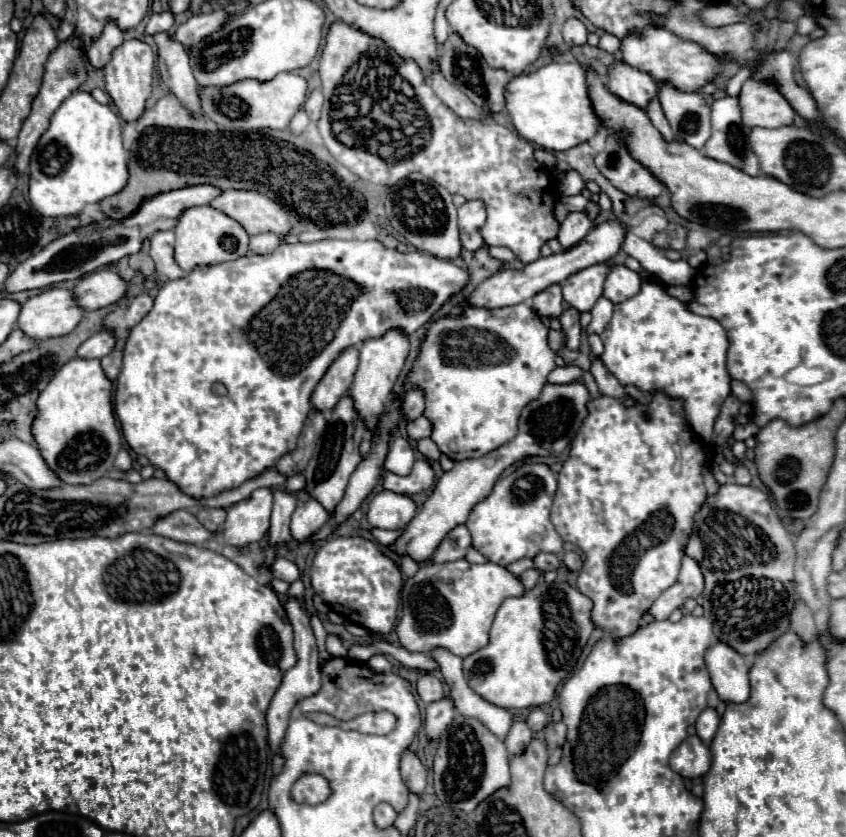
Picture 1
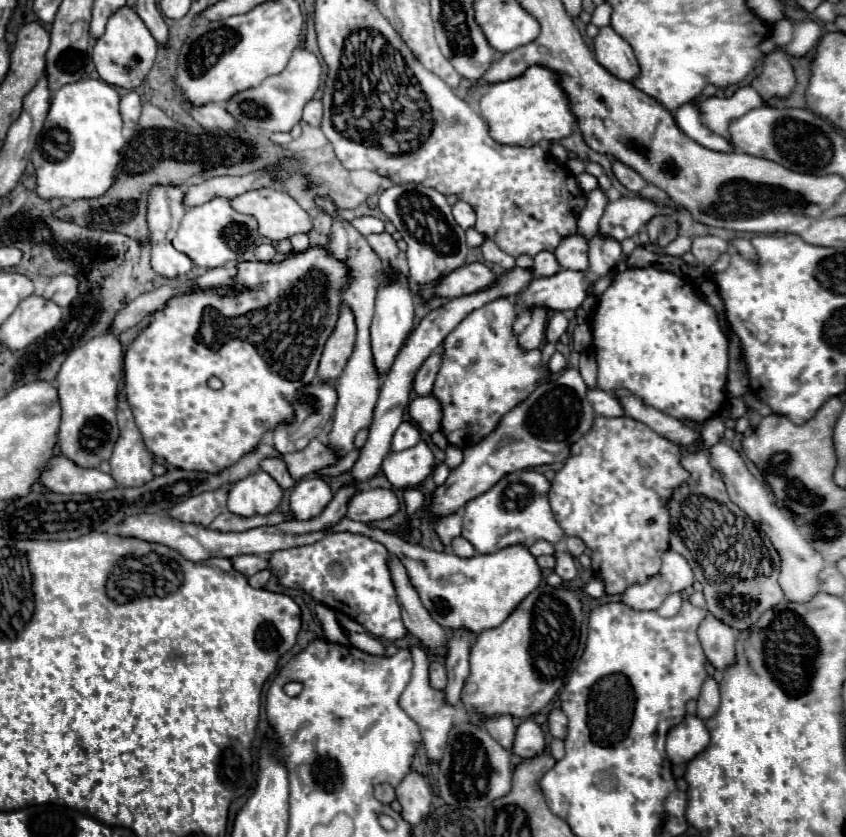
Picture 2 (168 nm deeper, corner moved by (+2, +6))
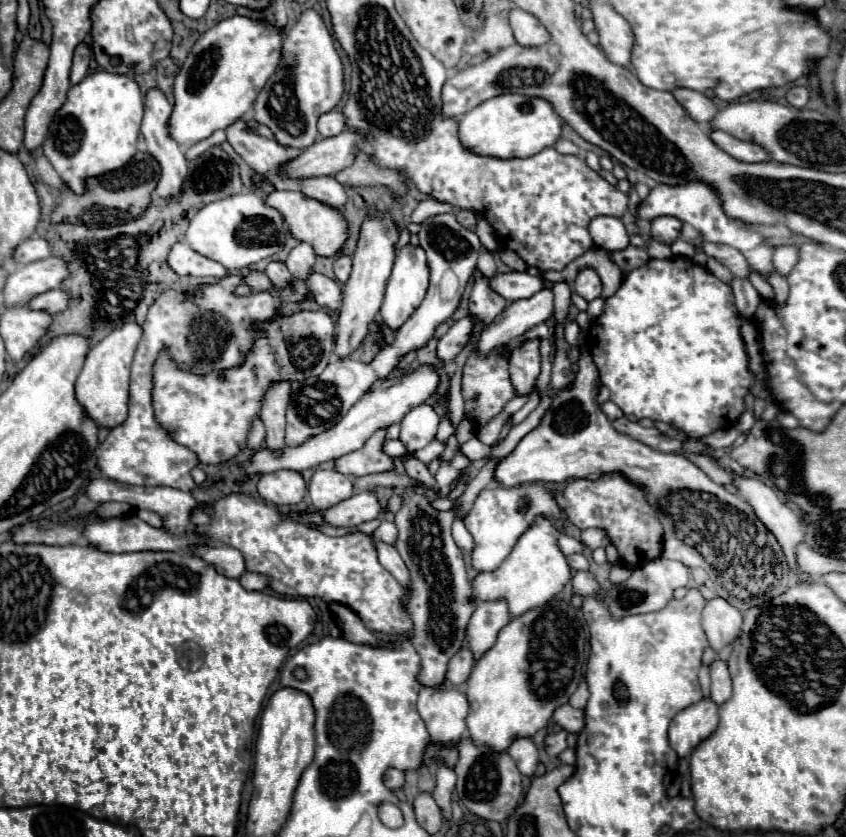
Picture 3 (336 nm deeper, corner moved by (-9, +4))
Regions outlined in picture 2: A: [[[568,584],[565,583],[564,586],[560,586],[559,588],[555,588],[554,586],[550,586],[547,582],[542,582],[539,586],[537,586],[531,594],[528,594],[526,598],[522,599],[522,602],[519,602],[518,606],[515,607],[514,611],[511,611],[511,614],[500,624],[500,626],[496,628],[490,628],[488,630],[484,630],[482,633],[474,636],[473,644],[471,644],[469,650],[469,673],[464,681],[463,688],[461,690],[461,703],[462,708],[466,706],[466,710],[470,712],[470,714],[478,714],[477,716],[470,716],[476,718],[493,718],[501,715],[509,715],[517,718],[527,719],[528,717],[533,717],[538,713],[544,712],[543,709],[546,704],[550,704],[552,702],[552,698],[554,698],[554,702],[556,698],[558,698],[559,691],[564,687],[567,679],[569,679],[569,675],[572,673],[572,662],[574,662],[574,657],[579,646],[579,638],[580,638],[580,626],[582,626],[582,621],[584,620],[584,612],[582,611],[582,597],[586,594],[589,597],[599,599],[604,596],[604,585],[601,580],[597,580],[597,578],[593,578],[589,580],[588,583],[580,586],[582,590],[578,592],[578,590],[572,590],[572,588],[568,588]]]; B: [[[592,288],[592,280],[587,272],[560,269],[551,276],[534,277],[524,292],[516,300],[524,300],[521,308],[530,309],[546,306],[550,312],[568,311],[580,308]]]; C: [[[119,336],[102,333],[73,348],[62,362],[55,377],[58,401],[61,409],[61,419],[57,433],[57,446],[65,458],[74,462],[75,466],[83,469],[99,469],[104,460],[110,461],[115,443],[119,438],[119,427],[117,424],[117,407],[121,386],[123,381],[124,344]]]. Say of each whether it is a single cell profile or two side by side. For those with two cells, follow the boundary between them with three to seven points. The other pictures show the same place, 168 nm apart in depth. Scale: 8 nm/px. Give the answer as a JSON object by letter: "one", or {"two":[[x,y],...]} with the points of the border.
{"A":"one","B":"one","C":"one"}

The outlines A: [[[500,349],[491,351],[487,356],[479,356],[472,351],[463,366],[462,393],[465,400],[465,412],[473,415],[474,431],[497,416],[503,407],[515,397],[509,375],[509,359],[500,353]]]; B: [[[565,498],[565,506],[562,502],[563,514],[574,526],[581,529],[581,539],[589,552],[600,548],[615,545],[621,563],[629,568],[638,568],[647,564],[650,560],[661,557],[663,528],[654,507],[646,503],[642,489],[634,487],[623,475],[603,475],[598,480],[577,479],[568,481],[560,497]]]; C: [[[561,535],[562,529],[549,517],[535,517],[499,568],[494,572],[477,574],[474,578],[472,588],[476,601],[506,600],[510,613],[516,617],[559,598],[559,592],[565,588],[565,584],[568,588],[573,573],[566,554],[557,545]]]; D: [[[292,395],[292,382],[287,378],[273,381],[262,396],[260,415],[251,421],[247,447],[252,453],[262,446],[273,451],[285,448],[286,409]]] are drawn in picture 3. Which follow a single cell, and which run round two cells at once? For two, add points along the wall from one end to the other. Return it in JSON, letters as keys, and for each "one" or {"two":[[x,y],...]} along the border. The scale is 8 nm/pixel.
{"A":"one","B":{"two":[[581,529],[600,527],[604,530],[612,544]]},"C":"one","D":{"two":[[260,415],[265,430],[264,445]]}}

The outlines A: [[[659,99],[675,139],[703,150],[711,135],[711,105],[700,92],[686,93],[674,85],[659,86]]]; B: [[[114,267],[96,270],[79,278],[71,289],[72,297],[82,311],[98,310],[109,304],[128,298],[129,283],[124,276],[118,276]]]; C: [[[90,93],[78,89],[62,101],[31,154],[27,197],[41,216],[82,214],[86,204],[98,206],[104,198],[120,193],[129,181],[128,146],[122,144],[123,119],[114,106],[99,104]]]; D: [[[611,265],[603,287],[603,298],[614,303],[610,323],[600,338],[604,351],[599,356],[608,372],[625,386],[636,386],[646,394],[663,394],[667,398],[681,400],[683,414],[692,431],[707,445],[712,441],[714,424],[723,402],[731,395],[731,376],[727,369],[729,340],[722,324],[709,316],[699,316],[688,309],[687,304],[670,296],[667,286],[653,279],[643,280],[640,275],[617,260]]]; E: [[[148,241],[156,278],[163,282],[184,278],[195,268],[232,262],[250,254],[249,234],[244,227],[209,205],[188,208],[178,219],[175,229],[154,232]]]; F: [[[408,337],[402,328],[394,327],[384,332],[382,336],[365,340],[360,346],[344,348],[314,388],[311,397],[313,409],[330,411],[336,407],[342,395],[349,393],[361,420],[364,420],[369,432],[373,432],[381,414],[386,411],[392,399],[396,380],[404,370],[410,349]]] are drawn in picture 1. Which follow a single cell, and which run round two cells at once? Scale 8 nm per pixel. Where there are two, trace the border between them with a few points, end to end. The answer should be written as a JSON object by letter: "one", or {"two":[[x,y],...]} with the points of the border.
{"A":"one","B":"one","C":"one","D":{"two":[[643,280],[634,295],[619,301],[615,305]]},"E":{"two":[[175,229],[173,258],[187,272]]},"F":{"two":[[359,346],[358,363],[349,392]]}}

